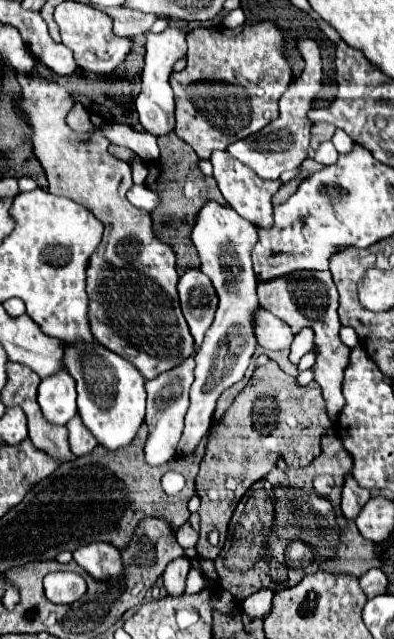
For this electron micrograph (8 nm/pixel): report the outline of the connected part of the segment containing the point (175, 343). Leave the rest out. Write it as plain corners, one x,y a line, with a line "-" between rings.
18,76
20,94
16,100
16,114
32,126
32,152
42,164
48,178
48,192
56,196
70,198
100,218
104,222
104,236
100,246
90,256
90,264
86,270
86,294
88,294
88,322
92,336
106,346
108,350
130,360
146,380
152,380
160,372
174,368
180,360
186,360
192,354
194,342
188,332
188,324
182,316
178,304
178,272
176,272
176,256
174,250
156,238
152,230
152,218
148,210
140,210
126,200
126,192
132,188
130,164
114,158
108,152
108,138
100,134
102,126
94,126
92,132
78,134
66,124
68,112
74,108
74,98
60,84
48,82
38,76

